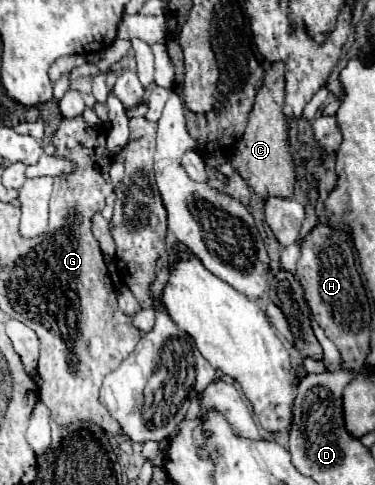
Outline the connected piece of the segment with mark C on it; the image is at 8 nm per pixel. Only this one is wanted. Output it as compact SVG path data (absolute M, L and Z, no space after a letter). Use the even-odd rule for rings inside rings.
M272 63L272 67L264 75L262 89L256 95L256 103L254 103L254 109L250 113L246 133L240 139L240 143L236 145L238 153L234 153L232 159L230 159L234 171L238 171L240 177L244 177L248 187L252 187L254 193L260 199L268 199L268 197L288 199L294 193L296 177L294 177L292 155L288 153L288 145L286 145L288 119L282 113L284 85L286 85L284 65L282 63Z

